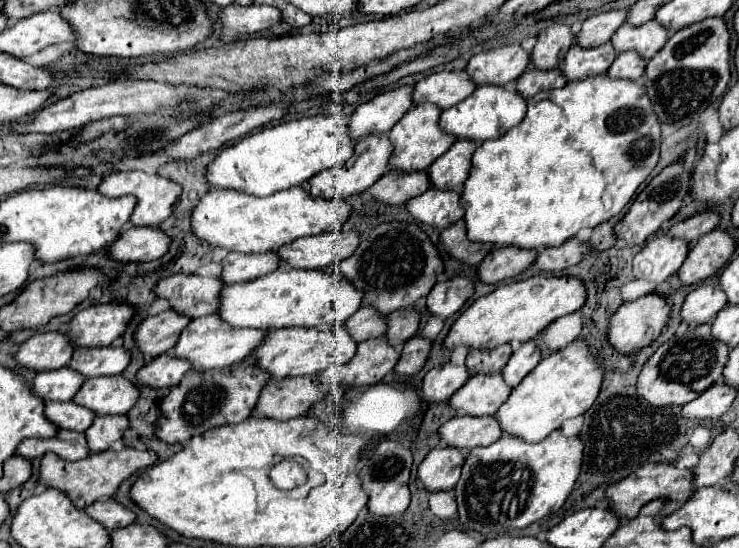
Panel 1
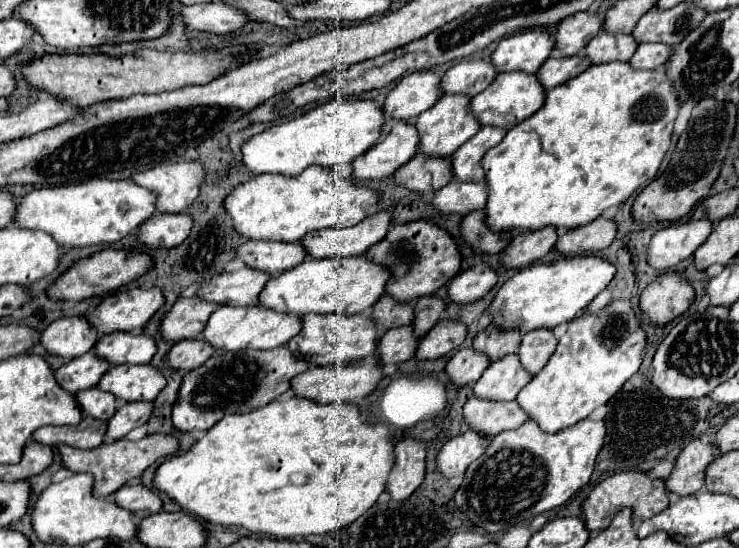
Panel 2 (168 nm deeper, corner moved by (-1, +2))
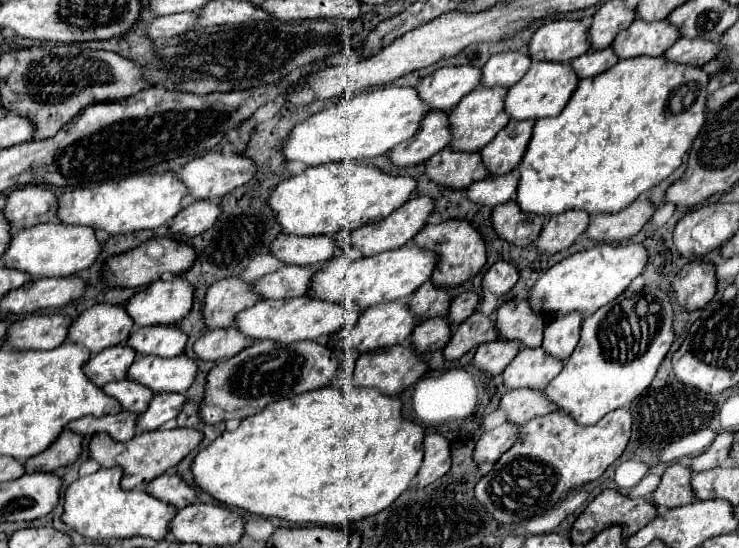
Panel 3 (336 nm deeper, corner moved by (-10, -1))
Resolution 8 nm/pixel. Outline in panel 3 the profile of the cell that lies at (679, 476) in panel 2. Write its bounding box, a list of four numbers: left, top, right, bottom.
[652,463,694,507]

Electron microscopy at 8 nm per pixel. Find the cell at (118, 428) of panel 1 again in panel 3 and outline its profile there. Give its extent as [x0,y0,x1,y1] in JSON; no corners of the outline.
[138,393,186,431]

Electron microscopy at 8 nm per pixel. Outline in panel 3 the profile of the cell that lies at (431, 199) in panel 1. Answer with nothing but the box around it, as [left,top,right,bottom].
[468,171,518,207]

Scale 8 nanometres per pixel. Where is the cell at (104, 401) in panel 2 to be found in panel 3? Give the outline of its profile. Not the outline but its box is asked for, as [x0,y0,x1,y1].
[104,379,154,413]

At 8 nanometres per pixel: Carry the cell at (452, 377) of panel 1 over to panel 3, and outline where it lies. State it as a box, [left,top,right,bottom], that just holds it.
[474,339,522,375]

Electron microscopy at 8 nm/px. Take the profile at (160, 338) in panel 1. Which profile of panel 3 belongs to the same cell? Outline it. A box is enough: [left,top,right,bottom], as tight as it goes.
[204,277,258,329]

